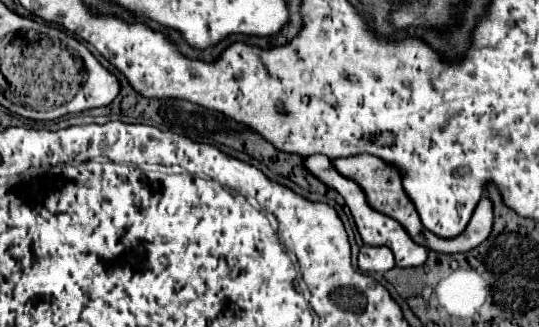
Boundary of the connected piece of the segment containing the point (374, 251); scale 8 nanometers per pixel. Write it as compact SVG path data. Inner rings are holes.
M361 247L359 251L359 269L365 273L385 273L395 267L391 249L387 247Z

